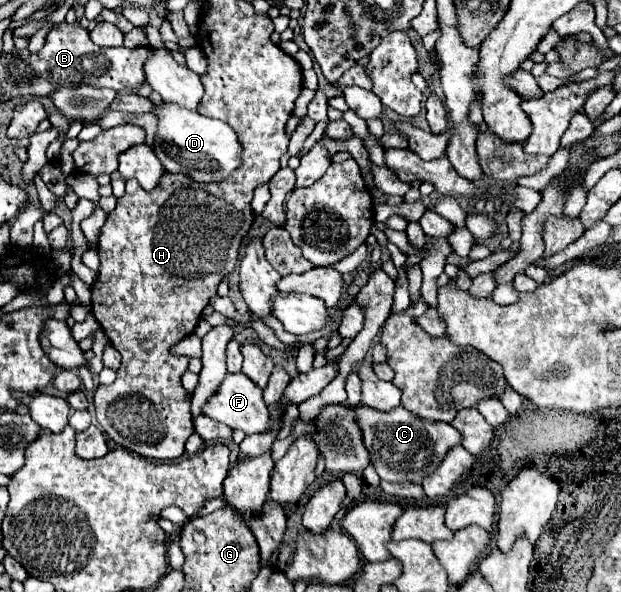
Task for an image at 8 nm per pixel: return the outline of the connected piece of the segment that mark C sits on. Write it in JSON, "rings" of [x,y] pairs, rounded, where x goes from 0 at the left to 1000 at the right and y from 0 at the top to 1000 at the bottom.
{"rings":[[[573,682],[564,689],[573,703],[573,716],[580,713],[580,730],[586,736],[586,753],[596,764],[596,780],[602,784],[609,804],[625,814],[676,814],[712,780],[715,767],[744,743],[741,730],[725,716],[676,706],[651,686],[641,686],[631,696],[612,696],[605,689],[593,689],[589,682]]]}

